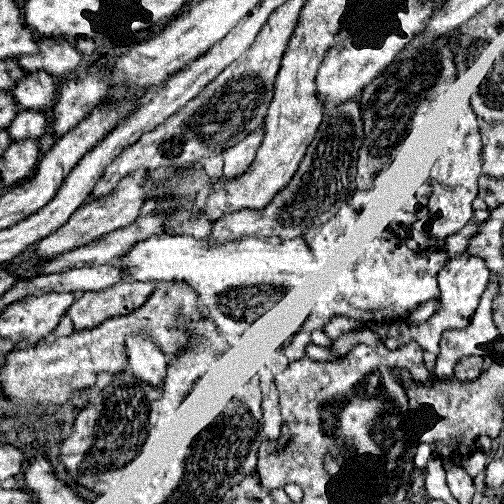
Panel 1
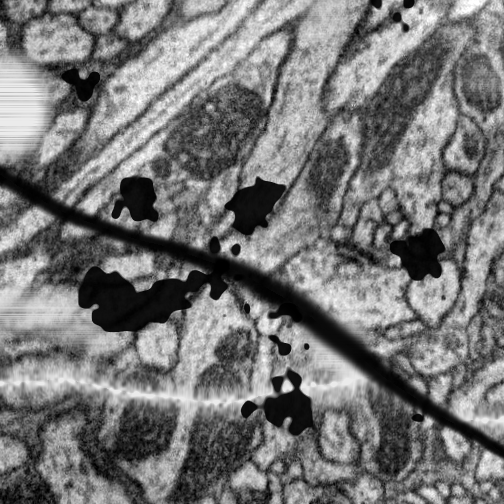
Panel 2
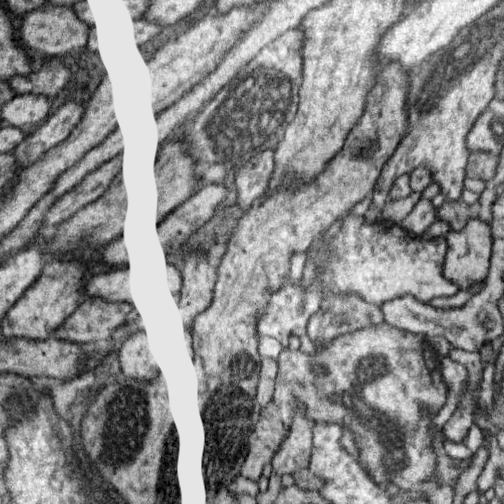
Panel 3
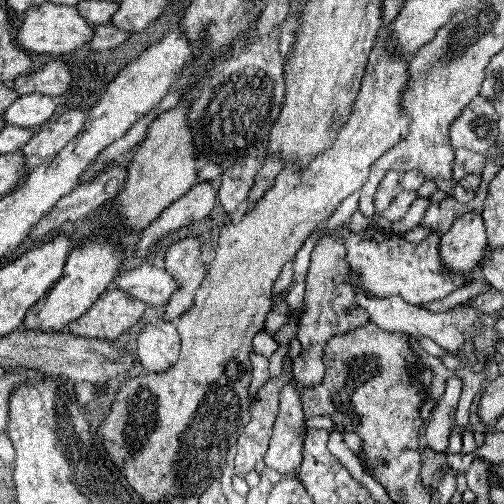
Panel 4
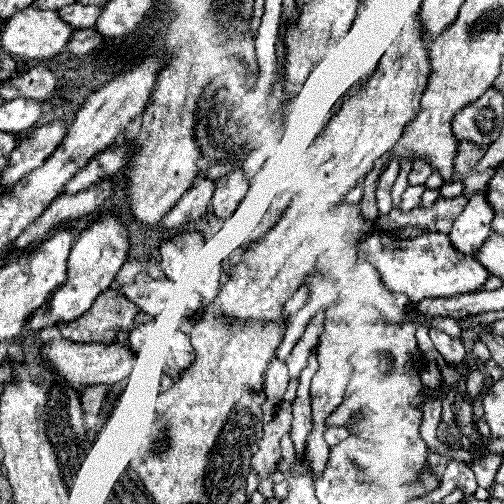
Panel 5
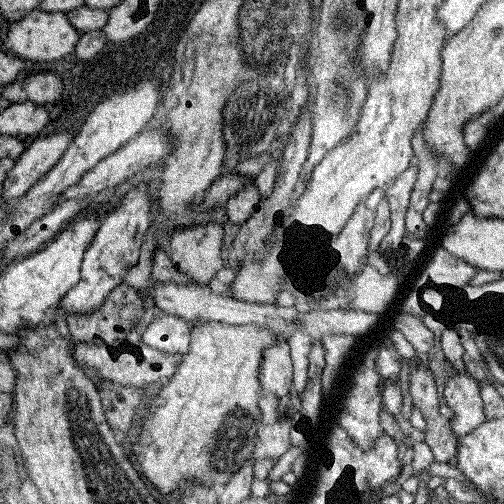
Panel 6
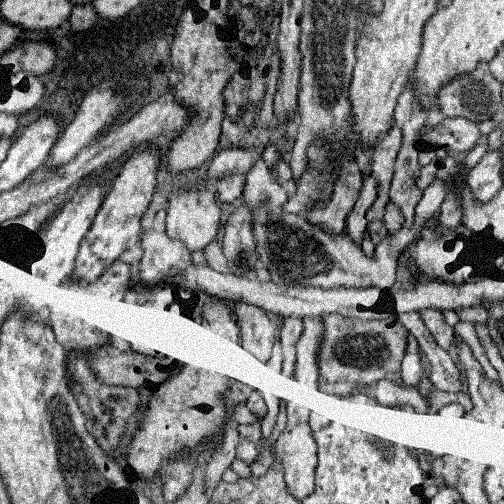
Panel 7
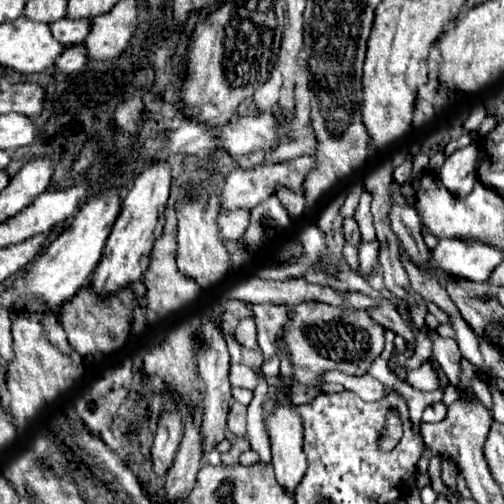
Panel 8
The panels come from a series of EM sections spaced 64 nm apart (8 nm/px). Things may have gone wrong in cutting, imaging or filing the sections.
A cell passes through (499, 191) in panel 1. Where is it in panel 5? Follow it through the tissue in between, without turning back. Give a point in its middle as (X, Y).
(469, 154)

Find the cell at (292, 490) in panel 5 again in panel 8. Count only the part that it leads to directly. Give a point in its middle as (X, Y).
(250, 499)

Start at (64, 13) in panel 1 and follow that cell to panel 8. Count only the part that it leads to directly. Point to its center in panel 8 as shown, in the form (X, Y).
(27, 47)

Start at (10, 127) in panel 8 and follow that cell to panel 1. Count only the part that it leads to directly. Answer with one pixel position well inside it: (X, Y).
(38, 90)

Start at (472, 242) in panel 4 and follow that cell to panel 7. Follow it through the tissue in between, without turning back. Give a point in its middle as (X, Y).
(485, 180)

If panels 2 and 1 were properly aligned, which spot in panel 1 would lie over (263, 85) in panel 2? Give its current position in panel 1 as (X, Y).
(270, 63)

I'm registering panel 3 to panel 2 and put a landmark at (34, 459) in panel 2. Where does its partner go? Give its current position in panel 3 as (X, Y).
(7, 475)

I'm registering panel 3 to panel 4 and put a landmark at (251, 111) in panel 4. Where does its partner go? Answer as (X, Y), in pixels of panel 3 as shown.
(267, 109)

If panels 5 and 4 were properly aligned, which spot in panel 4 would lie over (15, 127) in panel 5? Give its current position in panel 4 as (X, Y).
(23, 124)

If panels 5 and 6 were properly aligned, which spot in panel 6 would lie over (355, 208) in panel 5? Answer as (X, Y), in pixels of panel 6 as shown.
(371, 223)

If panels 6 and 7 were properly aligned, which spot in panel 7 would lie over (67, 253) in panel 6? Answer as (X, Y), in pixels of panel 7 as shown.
(62, 241)

